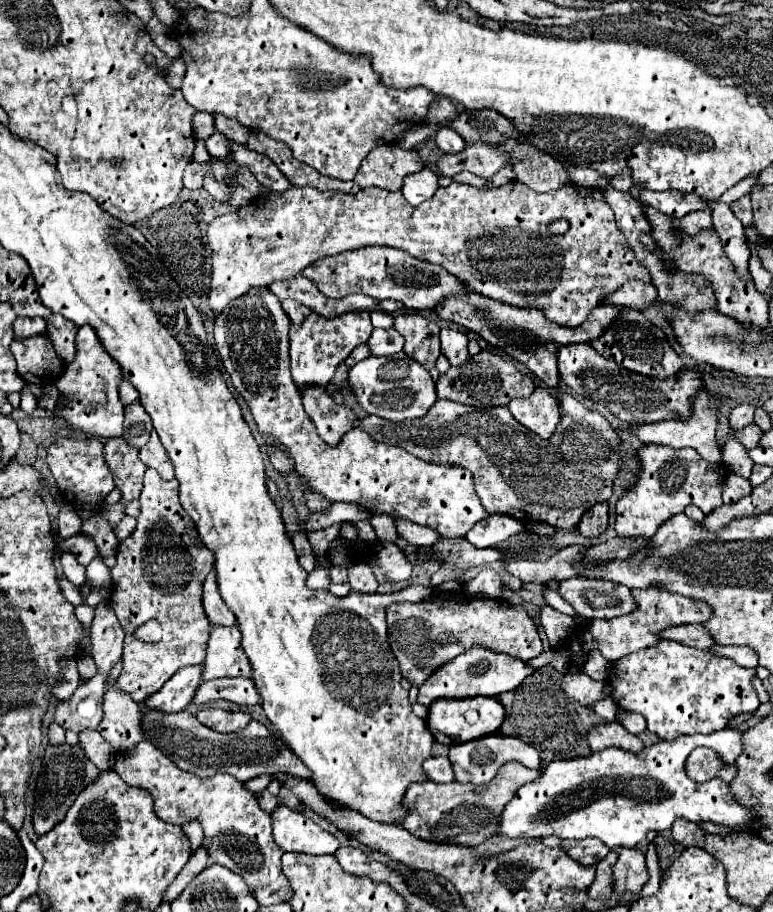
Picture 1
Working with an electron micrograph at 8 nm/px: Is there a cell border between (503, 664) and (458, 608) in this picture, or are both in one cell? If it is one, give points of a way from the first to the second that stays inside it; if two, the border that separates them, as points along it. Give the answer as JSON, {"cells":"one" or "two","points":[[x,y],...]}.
{"cells":"two","points":[[467,651],[471,647],[476,646],[476,644],[481,644],[483,647],[491,649],[491,651],[505,652],[507,655],[512,655],[522,660]]}

